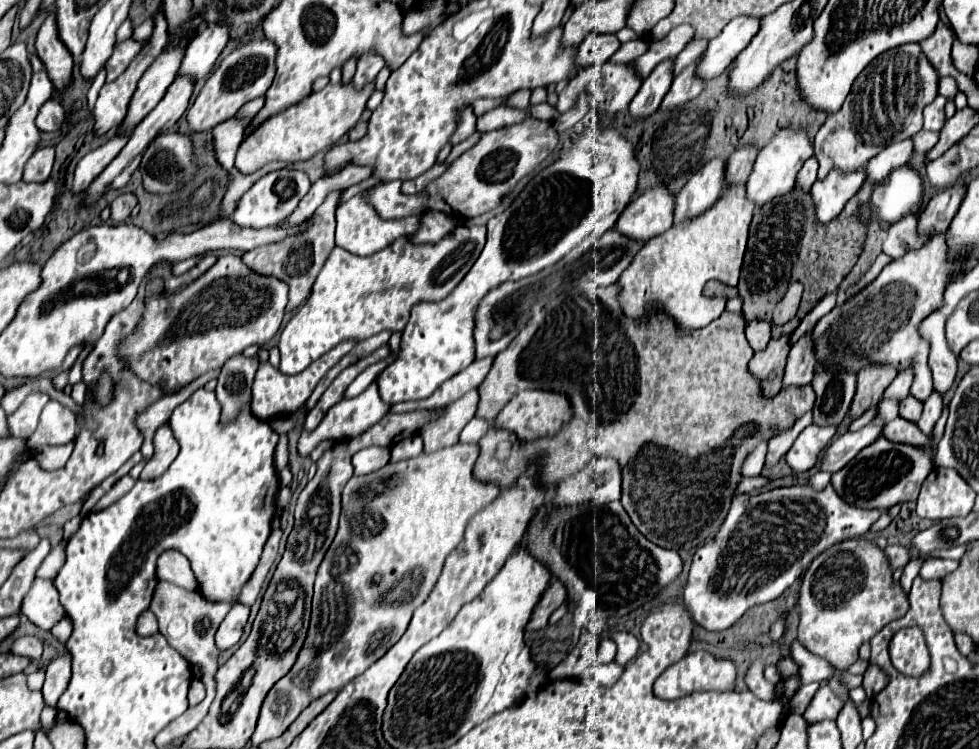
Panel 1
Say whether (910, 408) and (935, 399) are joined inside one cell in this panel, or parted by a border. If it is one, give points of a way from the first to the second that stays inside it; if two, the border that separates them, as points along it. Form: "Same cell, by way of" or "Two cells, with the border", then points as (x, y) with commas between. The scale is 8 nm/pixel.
Two cells, with the border (917, 423), (918, 419), (921, 419), (924, 403)

